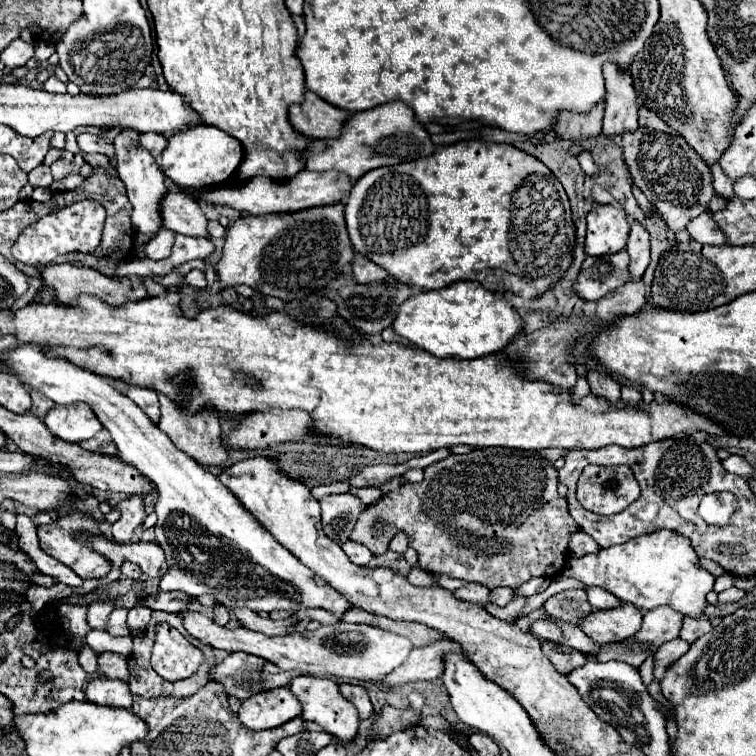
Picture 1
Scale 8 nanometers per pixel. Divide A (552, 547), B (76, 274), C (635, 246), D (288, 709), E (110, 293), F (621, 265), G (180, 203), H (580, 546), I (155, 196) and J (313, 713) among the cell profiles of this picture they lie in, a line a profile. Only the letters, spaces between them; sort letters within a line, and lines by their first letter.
A
B E
C
D
F
G
H
I
J

